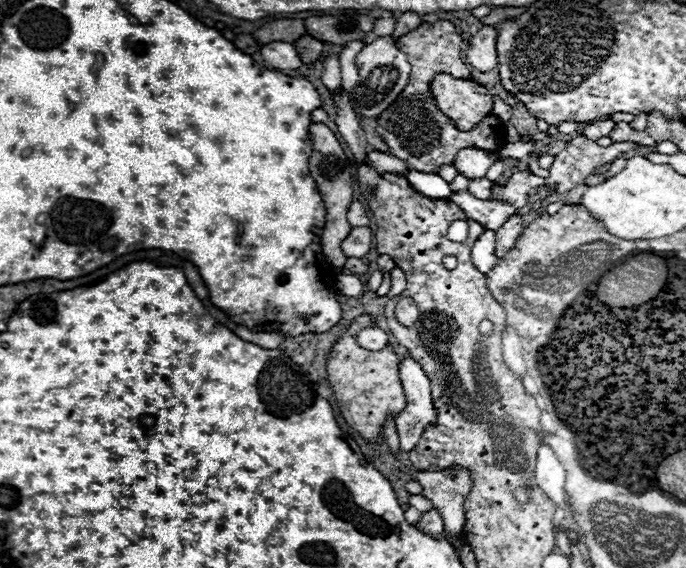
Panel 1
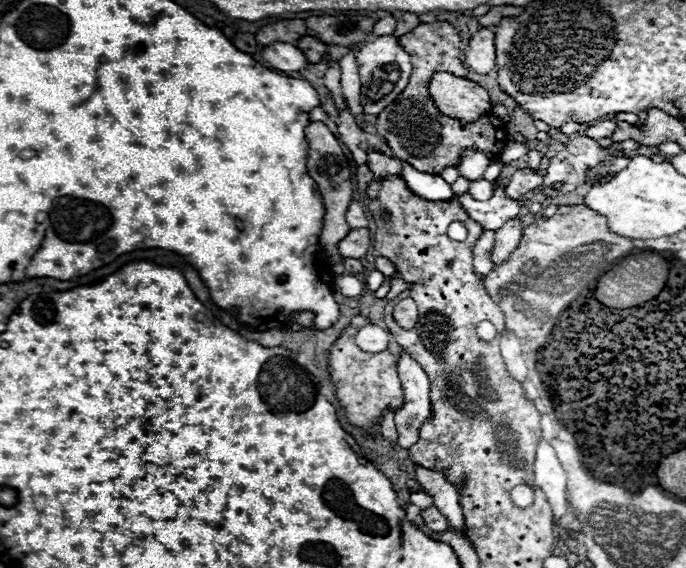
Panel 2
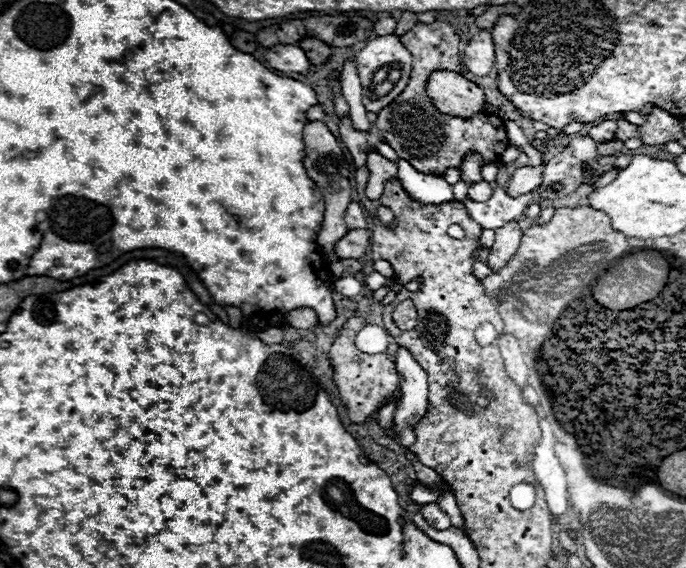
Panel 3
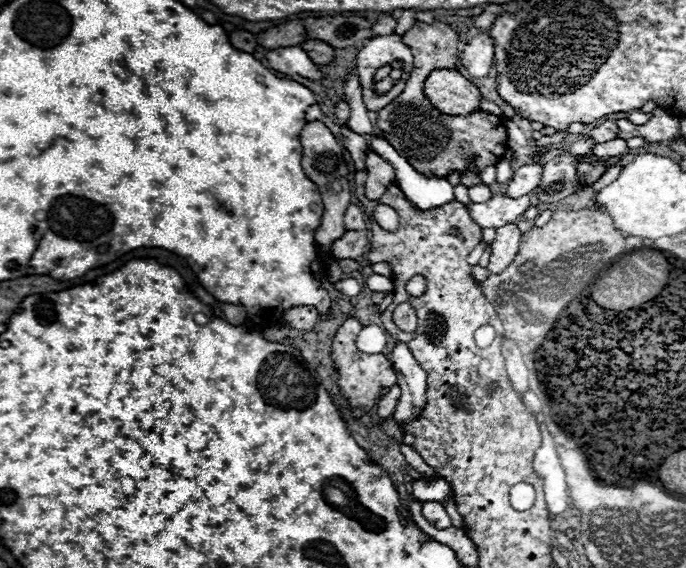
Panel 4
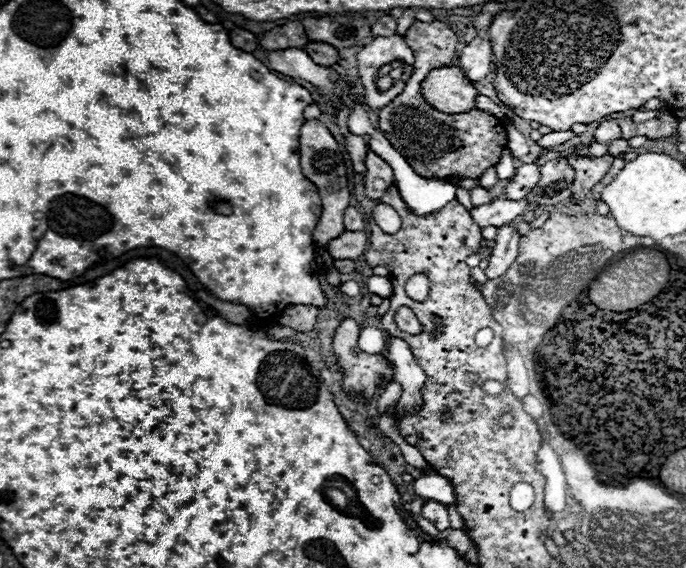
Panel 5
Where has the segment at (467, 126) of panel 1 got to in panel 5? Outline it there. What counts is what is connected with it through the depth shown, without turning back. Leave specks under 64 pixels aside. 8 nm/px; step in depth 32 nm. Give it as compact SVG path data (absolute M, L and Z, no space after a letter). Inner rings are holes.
M458 66L434 68L422 84L424 98L440 112L464 114L476 108L478 90Z

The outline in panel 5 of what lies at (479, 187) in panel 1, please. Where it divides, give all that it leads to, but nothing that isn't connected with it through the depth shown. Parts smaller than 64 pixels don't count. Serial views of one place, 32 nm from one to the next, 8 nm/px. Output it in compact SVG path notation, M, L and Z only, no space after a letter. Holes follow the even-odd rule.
M482 186L472 188L472 190L470 190L470 198L472 198L472 204L486 204L486 202L492 200L490 192L488 192L486 188L482 188Z

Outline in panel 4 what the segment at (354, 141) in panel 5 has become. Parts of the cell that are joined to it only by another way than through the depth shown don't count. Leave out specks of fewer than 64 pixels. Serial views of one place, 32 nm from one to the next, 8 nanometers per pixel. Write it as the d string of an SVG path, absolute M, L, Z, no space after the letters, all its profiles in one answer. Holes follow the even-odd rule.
M348 124L342 126L342 138L344 138L344 146L350 152L356 170L364 170L364 162L366 162L366 154L368 154L368 142L362 134L356 134L348 128Z

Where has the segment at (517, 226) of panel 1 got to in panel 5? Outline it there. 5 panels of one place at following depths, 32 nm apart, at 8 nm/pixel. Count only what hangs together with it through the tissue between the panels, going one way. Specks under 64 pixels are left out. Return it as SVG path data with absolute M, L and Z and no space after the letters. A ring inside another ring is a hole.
M506 224L506 226L498 228L496 244L492 246L490 264L486 268L488 278L498 278L508 270L508 266L518 256L518 242L520 242L520 234L518 234L516 226Z

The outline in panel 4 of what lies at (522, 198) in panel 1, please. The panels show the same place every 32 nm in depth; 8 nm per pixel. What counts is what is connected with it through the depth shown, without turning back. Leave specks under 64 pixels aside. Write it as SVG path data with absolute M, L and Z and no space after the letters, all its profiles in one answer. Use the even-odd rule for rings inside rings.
M540 164L520 166L506 186L506 196L520 198L524 194L530 194L534 188L538 188L540 180L542 180L542 166Z

